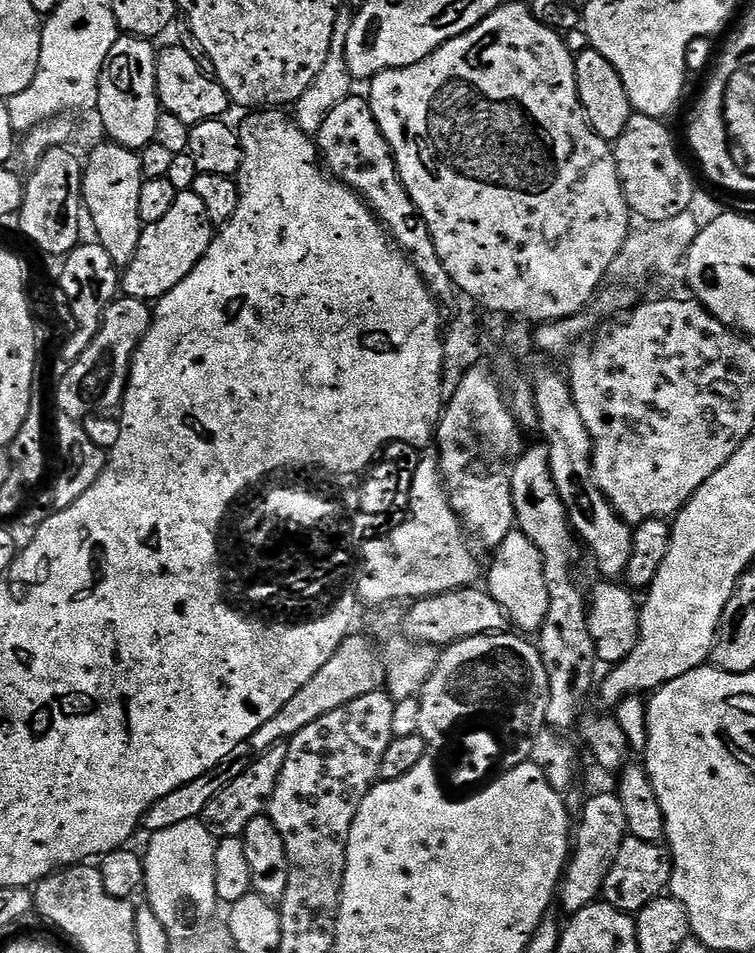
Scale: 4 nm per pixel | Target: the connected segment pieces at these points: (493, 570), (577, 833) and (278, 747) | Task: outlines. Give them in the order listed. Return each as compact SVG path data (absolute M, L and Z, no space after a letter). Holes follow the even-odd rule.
M519 530L506 534L506 538L494 549L492 565L487 565L487 592L502 606L513 625L517 624L519 631L524 634L539 633L542 622L546 618L548 595L546 594L546 574L542 554L530 538ZM532 632L532 633L528 633Z
M614 792L598 794L583 803L578 819L580 825L574 828L574 851L565 867L564 875L558 889L558 904L568 914L582 910L586 906L597 903L604 891L606 874L610 874L610 866L614 866L614 858L622 846L624 837L629 835L626 814L623 813L622 802Z
M284 742L270 745L262 755L242 770L242 774L238 774L238 778L230 780L226 786L222 786L222 790L214 794L214 798L210 798L210 802L206 802L202 819L206 830L210 830L210 834L215 836L217 841L235 836L243 837L247 823L253 818L265 815L268 801L272 799L274 786L278 782L278 774L282 774L282 766L286 763L287 749L288 745Z

